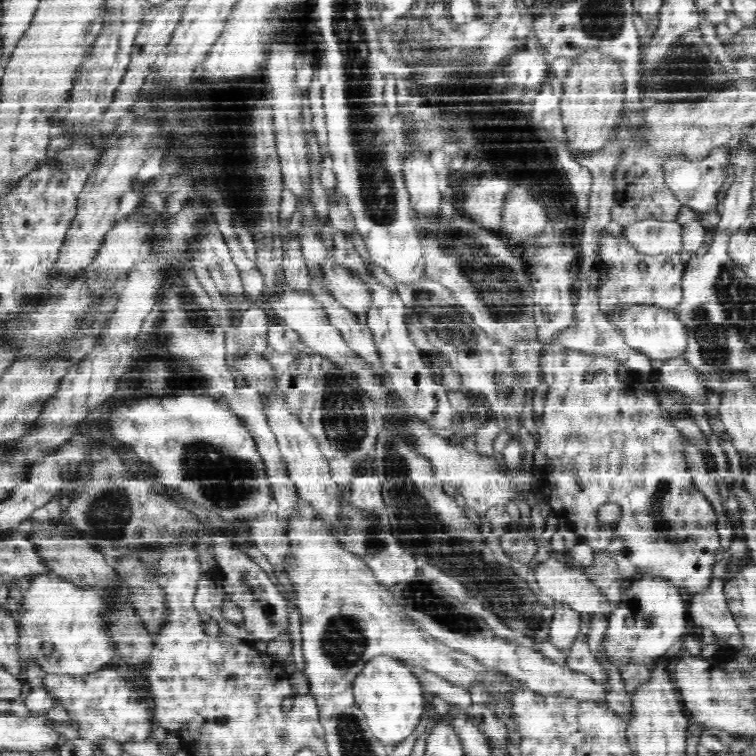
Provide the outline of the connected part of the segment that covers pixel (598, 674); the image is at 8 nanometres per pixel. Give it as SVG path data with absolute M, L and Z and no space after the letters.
M587 635L574 640L567 654L566 663L572 670L584 672L598 682L607 682L609 679L604 667L596 661L596 657L592 654Z

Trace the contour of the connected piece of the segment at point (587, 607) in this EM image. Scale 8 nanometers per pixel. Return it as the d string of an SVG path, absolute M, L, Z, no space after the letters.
M550 557L546 561L538 564L536 568L536 580L542 593L546 594L556 602L568 602L573 610L578 613L588 614L594 617L600 617L604 621L608 621L610 616L617 610L617 605L602 592L600 586L596 586L596 582L592 582L588 578L585 570L574 564L568 565L566 561Z

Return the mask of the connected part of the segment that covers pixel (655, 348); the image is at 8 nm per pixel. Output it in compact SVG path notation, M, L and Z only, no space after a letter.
M626 303L610 307L605 316L624 335L630 348L646 352L650 358L674 358L682 354L682 350L686 348L686 328L682 326L672 309L658 305Z

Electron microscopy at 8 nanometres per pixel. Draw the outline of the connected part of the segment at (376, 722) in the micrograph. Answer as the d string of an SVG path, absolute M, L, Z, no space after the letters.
M381 655L366 663L358 674L353 686L356 704L366 716L368 726L373 735L385 745L392 747L408 738L418 725L424 712L427 712L426 690L420 678L412 672L408 661Z

